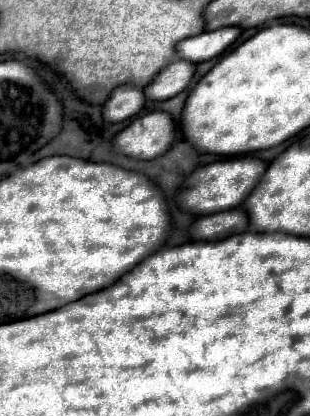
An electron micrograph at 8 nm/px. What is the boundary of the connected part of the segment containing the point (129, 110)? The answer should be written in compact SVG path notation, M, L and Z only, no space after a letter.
M135 85L117 87L103 107L103 119L111 123L125 121L137 115L145 105L145 91Z

